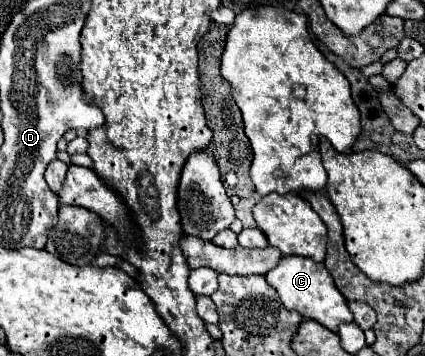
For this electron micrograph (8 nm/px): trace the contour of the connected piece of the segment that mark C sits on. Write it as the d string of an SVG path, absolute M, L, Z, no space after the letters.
M283 257L277 263L277 267L273 267L265 275L265 279L275 287L275 291L279 293L279 297L287 309L299 311L305 319L313 319L333 333L339 331L341 323L353 321L353 315L347 307L345 297L337 291L335 283L323 263L315 263L309 257Z

